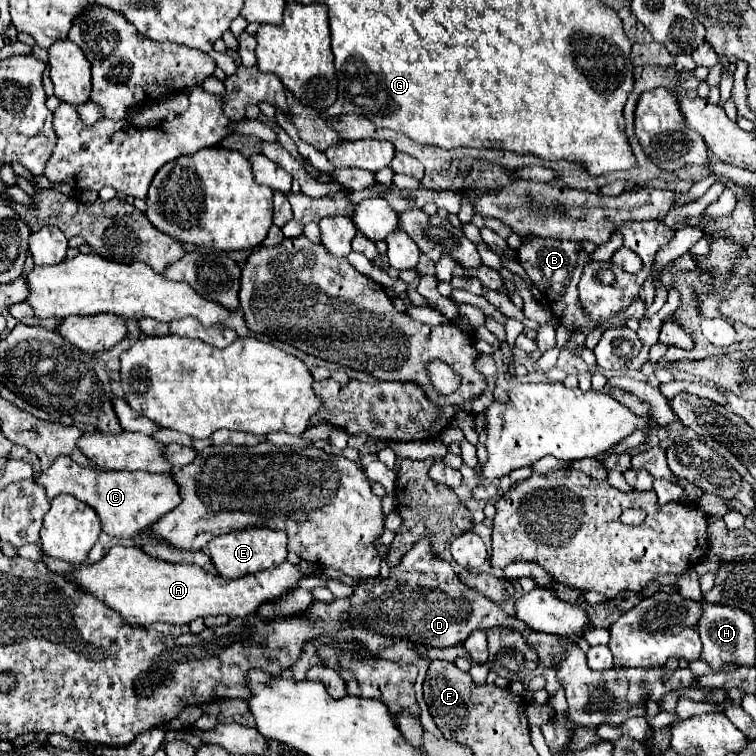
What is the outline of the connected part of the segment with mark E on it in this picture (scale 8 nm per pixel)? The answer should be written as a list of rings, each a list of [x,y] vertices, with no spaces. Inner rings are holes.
[[[246,528],[212,538],[212,542],[208,542],[206,546],[206,552],[222,578],[242,578],[246,574],[256,574],[260,570],[268,570],[282,564],[286,560],[286,540],[286,534],[278,530]]]

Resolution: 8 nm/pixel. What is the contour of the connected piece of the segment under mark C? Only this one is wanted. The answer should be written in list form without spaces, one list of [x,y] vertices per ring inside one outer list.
[[[68,456],[56,458],[56,462],[44,470],[36,482],[44,486],[46,496],[52,500],[58,494],[70,494],[86,504],[90,504],[100,516],[102,530],[116,538],[136,538],[144,528],[152,526],[168,510],[174,510],[182,498],[172,474],[152,474],[152,472],[112,472],[82,468]]]

